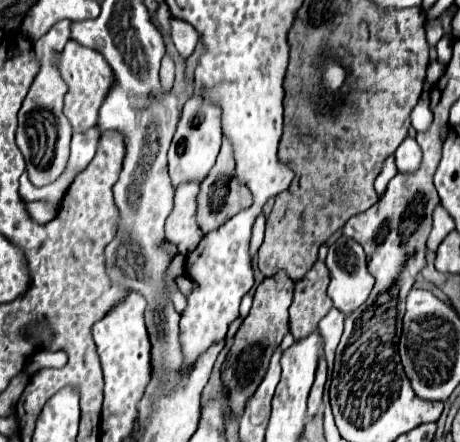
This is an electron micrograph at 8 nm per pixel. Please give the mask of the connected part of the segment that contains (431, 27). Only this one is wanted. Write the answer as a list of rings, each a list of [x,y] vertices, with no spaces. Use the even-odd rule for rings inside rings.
[[[438,20],[426,22],[426,38],[428,38],[428,44],[436,44],[442,36],[444,36],[444,30],[438,28]]]

